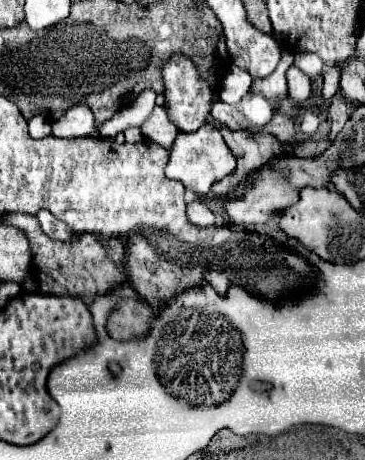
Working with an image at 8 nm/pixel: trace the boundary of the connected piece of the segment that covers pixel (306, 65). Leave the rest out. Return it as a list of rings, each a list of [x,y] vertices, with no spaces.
[[[298,53],[296,59],[294,59],[294,65],[300,67],[310,79],[318,77],[322,73],[322,67],[324,67],[322,59],[316,57],[316,55],[312,55],[312,53]]]

